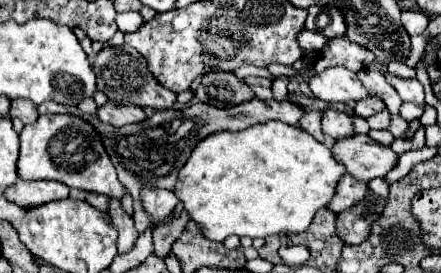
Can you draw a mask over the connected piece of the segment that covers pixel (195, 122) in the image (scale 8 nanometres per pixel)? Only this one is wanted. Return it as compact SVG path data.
M253 98L249 102L231 106L231 108L213 108L207 106L203 102L191 104L189 108L183 110L157 110L153 116L149 116L143 122L137 124L127 124L127 126L119 126L113 128L111 124L103 124L97 116L93 114L85 114L81 112L77 106L59 106L55 102L43 102L37 106L39 114L75 114L81 116L85 122L89 122L101 136L101 142L117 170L117 178L119 182L131 192L131 196L139 196L139 188L143 184L147 184L149 188L165 188L171 190L175 186L177 180L177 172L179 168L183 168L183 164L187 162L187 158L191 156L193 148L199 144L199 140L203 140L205 136L213 134L213 132L221 132L221 130L243 130L247 126L259 124L259 122L269 122L269 120L281 120L285 124L295 126L299 122L299 118L305 114L297 104L283 100L283 102L275 102L275 100L259 100Z

